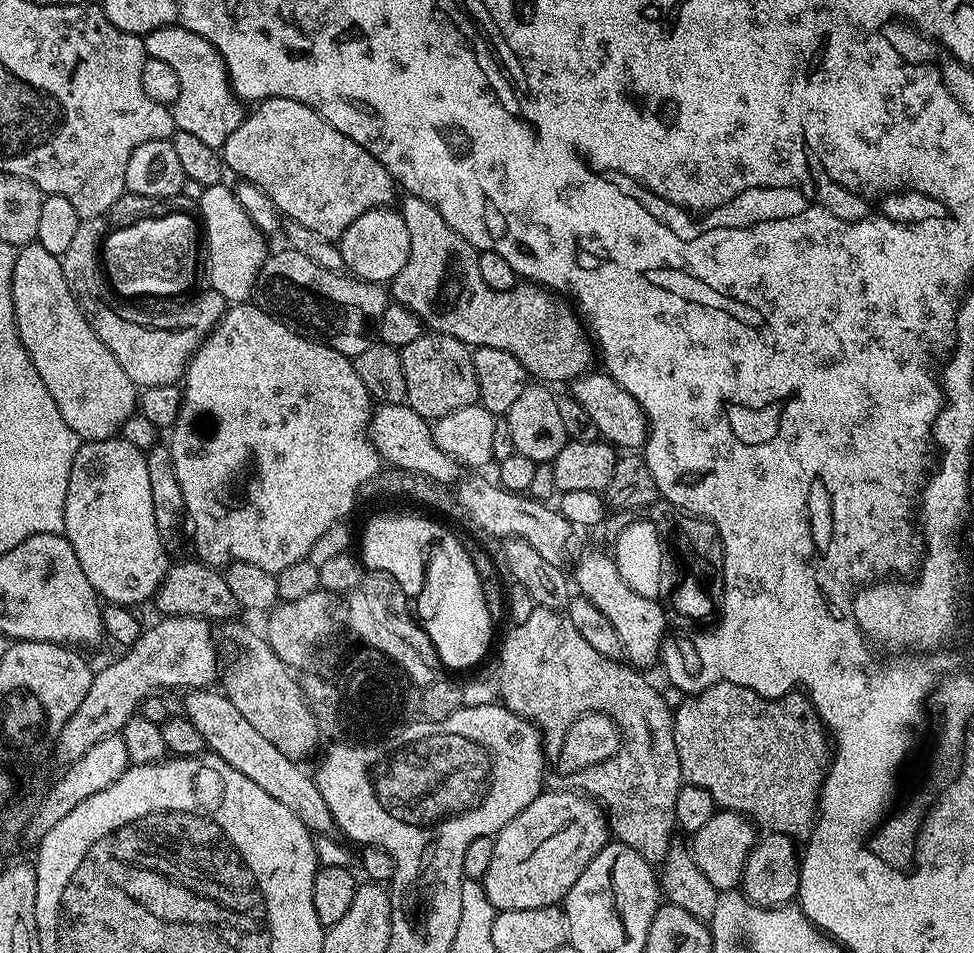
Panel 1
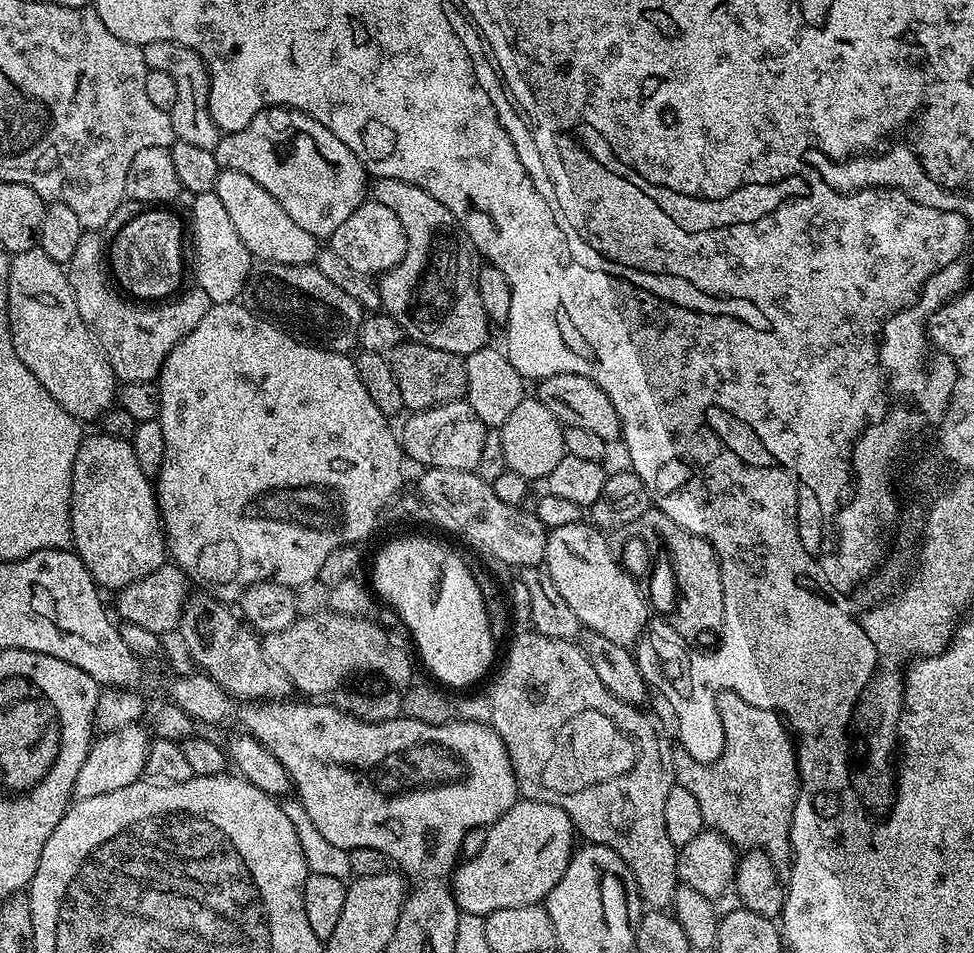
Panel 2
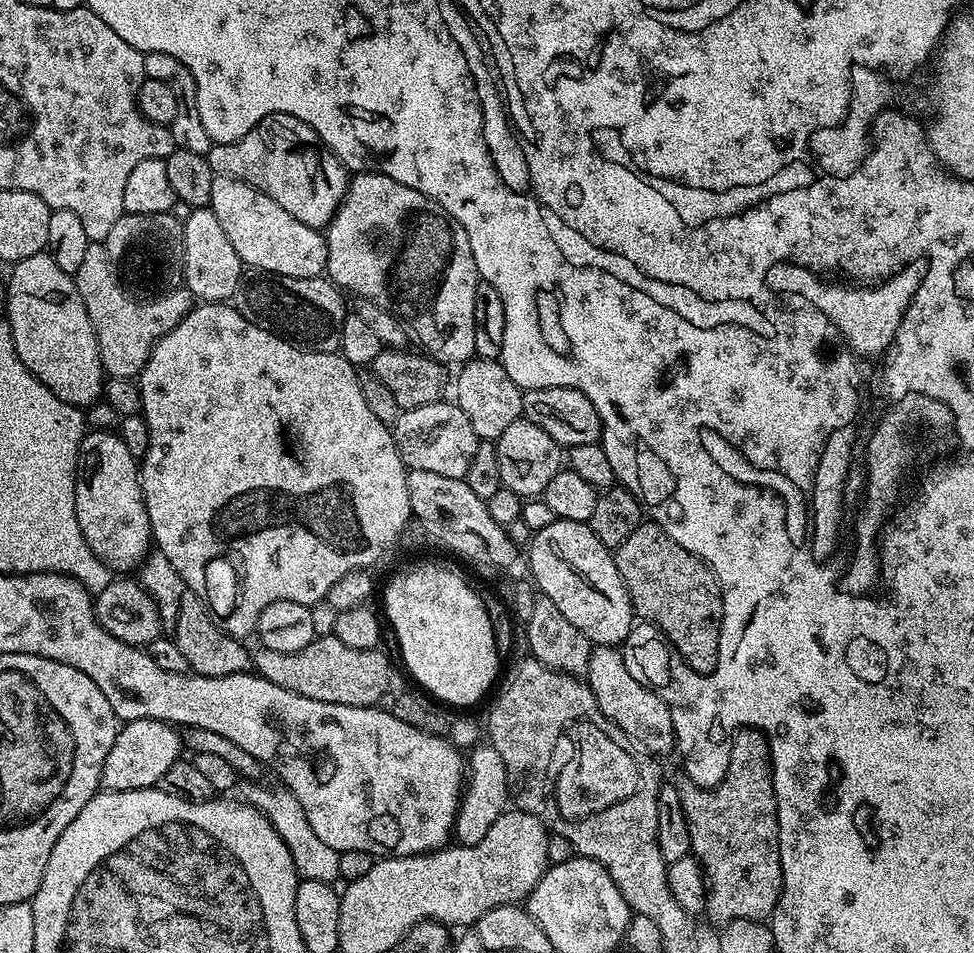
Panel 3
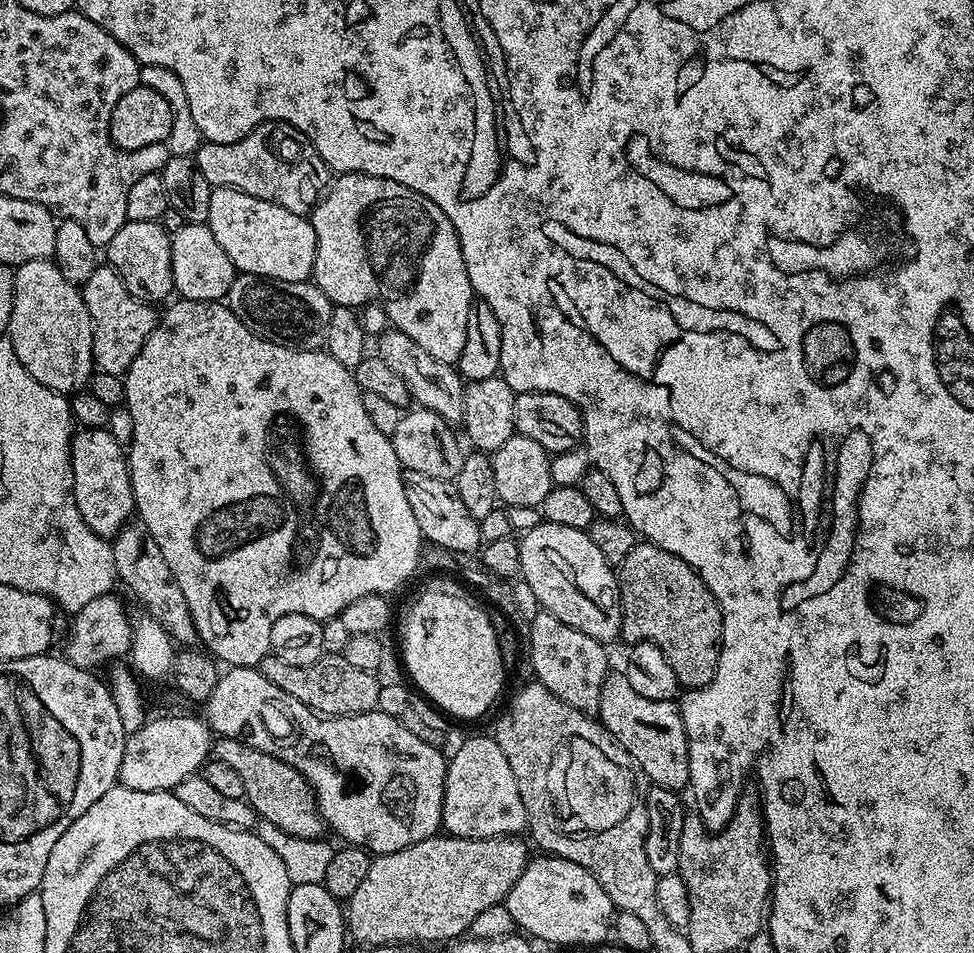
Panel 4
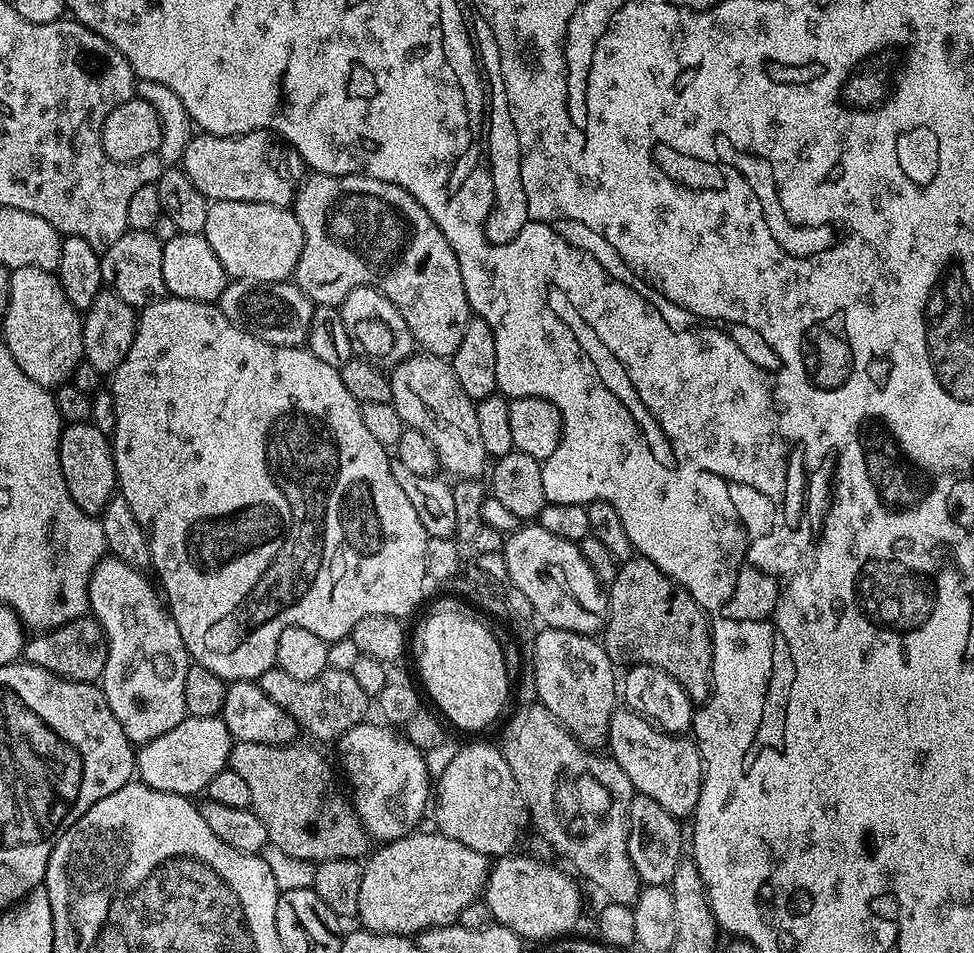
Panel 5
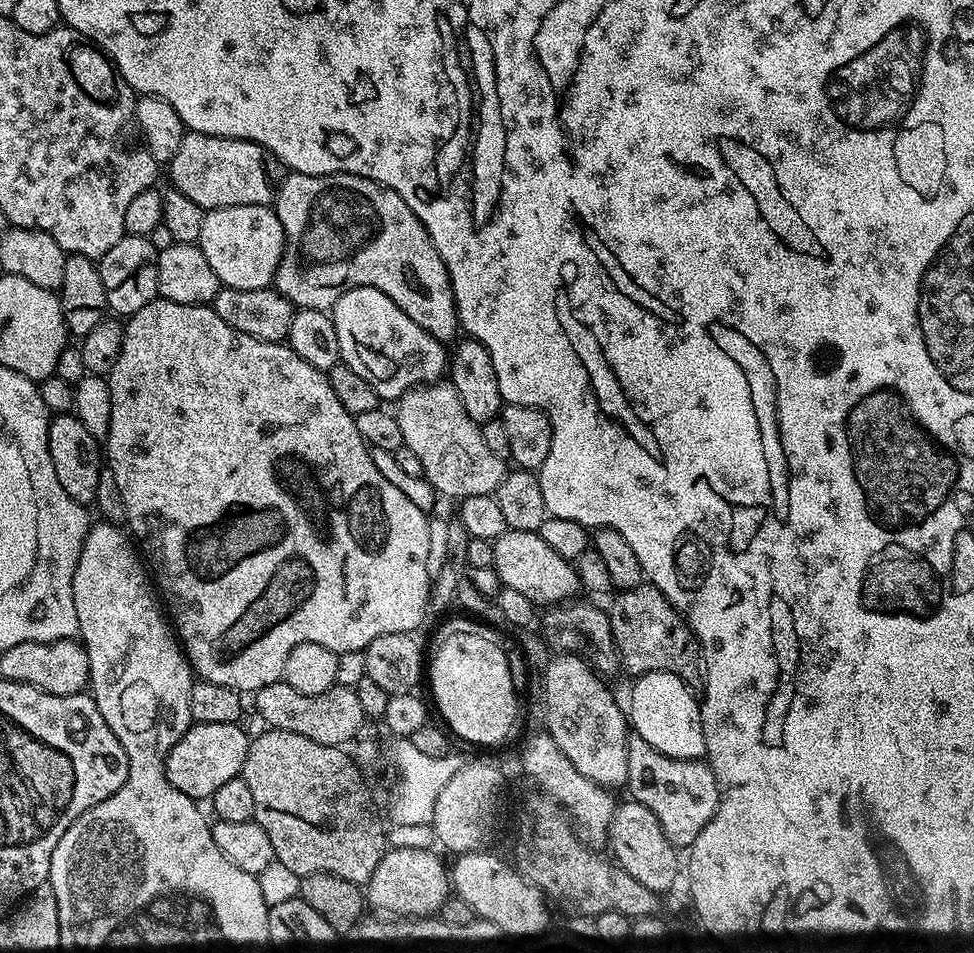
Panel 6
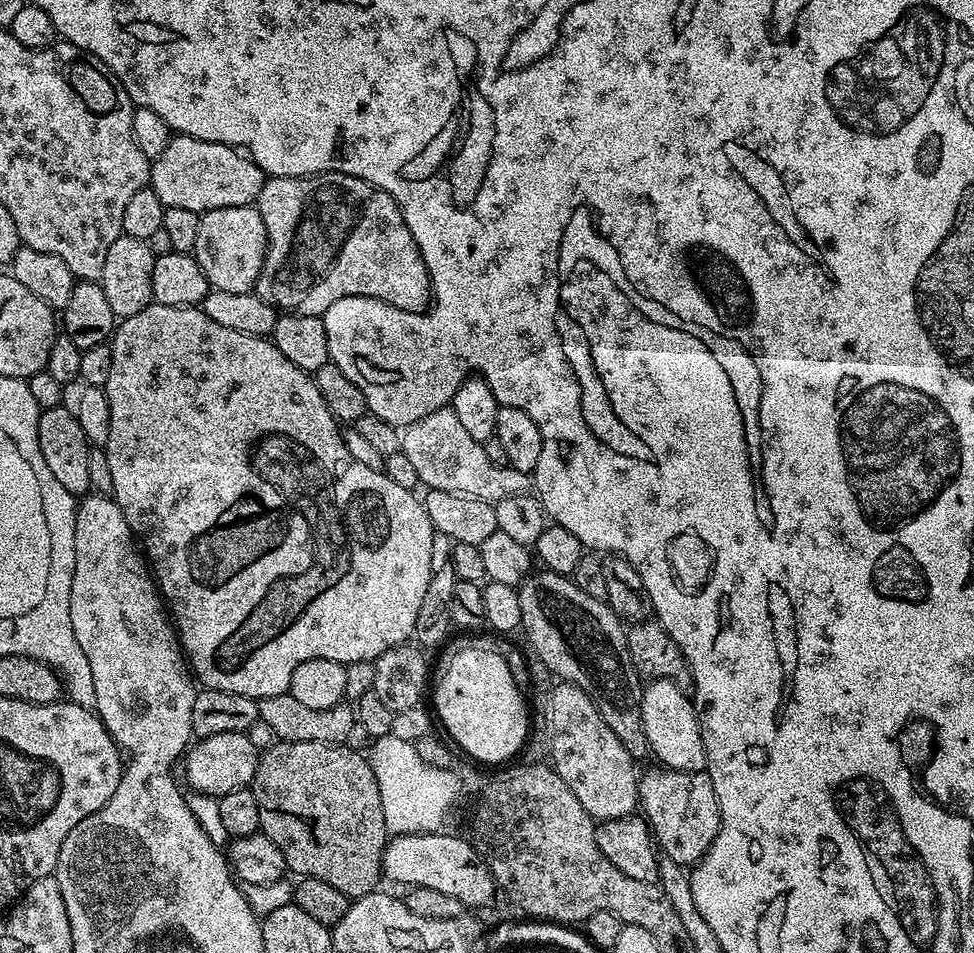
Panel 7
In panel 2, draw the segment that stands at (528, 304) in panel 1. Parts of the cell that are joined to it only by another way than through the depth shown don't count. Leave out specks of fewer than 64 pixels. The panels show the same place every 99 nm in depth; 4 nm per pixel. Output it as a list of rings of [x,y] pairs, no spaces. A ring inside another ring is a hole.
[[[379,178],[371,185],[370,192],[376,202],[388,206],[398,216],[406,232],[405,257],[378,280],[383,311],[392,316],[394,322],[398,322],[401,333],[409,341],[434,346],[434,350],[446,350],[463,357],[485,348],[489,343],[490,321],[482,306],[482,298],[478,298],[478,253],[472,245],[472,239],[466,235],[454,214],[450,214],[450,210],[446,210],[446,206],[442,206],[438,198],[430,198],[426,190],[410,186],[410,182],[402,182],[398,178]]]

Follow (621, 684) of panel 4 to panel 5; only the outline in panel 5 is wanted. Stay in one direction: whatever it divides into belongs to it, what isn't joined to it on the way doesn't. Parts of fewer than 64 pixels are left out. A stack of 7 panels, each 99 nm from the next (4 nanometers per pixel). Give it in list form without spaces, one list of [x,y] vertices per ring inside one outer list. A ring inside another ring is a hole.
[[[617,710],[610,720],[606,748],[626,770],[626,778],[639,795],[654,798],[658,806],[677,818],[688,818],[695,812],[704,781],[704,760],[695,739],[665,732],[637,712]]]

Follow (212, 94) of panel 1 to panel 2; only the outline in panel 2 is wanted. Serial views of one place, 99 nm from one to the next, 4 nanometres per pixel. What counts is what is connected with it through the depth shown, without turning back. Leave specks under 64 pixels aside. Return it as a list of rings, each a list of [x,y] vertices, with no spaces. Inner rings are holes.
[[[150,42],[143,45],[144,61],[148,69],[165,71],[174,78],[175,89],[178,90],[174,106],[171,110],[174,122],[176,139],[182,142],[191,142],[193,146],[202,146],[202,150],[216,151],[216,144],[222,135],[219,126],[210,118],[208,109],[208,95],[210,82],[208,81],[208,68],[204,59],[194,50],[184,48],[174,42]]]

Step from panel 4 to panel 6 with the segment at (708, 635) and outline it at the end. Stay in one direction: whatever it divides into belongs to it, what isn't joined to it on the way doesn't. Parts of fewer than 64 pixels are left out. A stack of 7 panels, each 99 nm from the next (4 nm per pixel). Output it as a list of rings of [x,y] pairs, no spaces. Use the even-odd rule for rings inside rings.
[[[647,582],[615,593],[616,601],[607,609],[608,621],[614,634],[620,668],[632,672],[633,677],[650,671],[669,671],[677,675],[688,688],[695,689],[702,680],[700,643],[692,627],[684,621],[680,611]]]

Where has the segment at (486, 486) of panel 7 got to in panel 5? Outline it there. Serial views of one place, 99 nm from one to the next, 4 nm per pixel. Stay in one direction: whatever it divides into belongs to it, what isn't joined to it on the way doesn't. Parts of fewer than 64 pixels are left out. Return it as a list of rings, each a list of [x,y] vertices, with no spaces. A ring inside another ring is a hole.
[[[427,354],[409,356],[404,363],[391,369],[390,390],[391,404],[398,410],[404,425],[418,430],[430,440],[440,459],[441,469],[445,473],[448,471],[449,477],[470,480],[485,475],[490,457],[478,430],[476,404],[466,390],[462,390],[458,378],[454,378],[454,370],[447,359]]]

